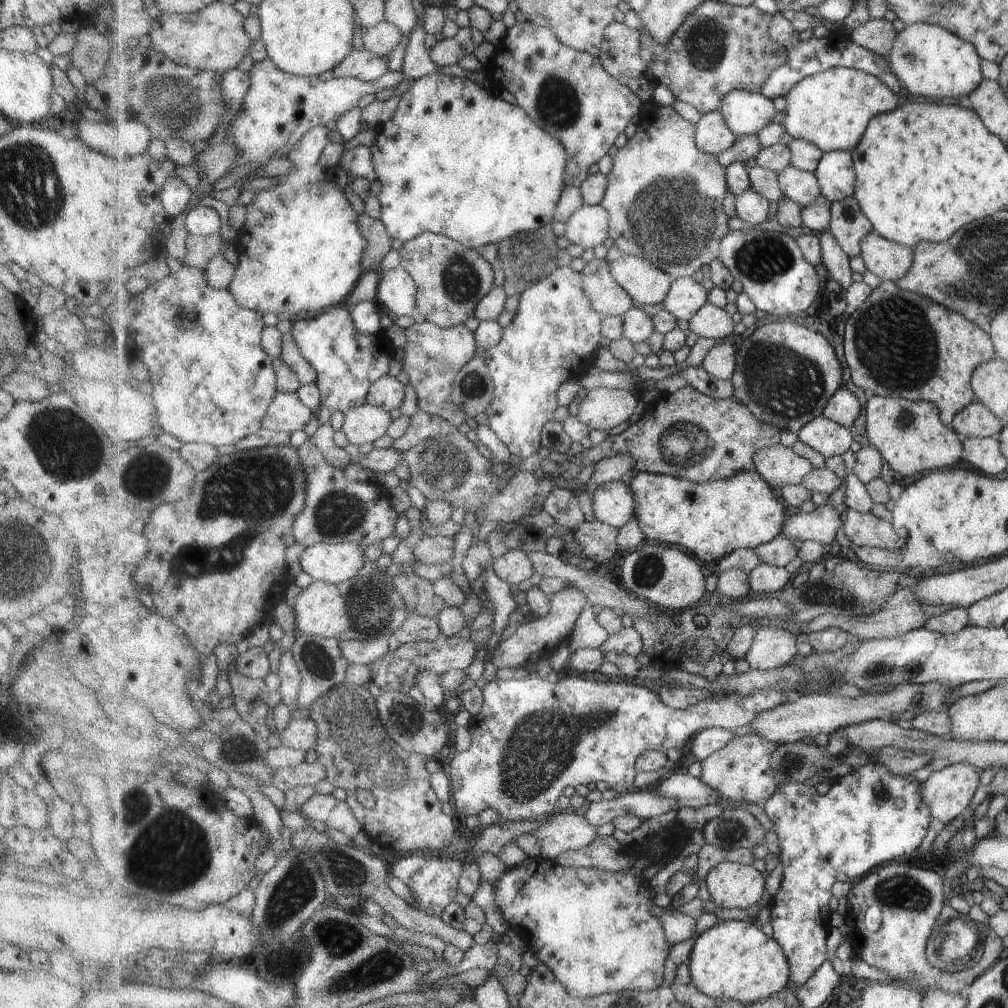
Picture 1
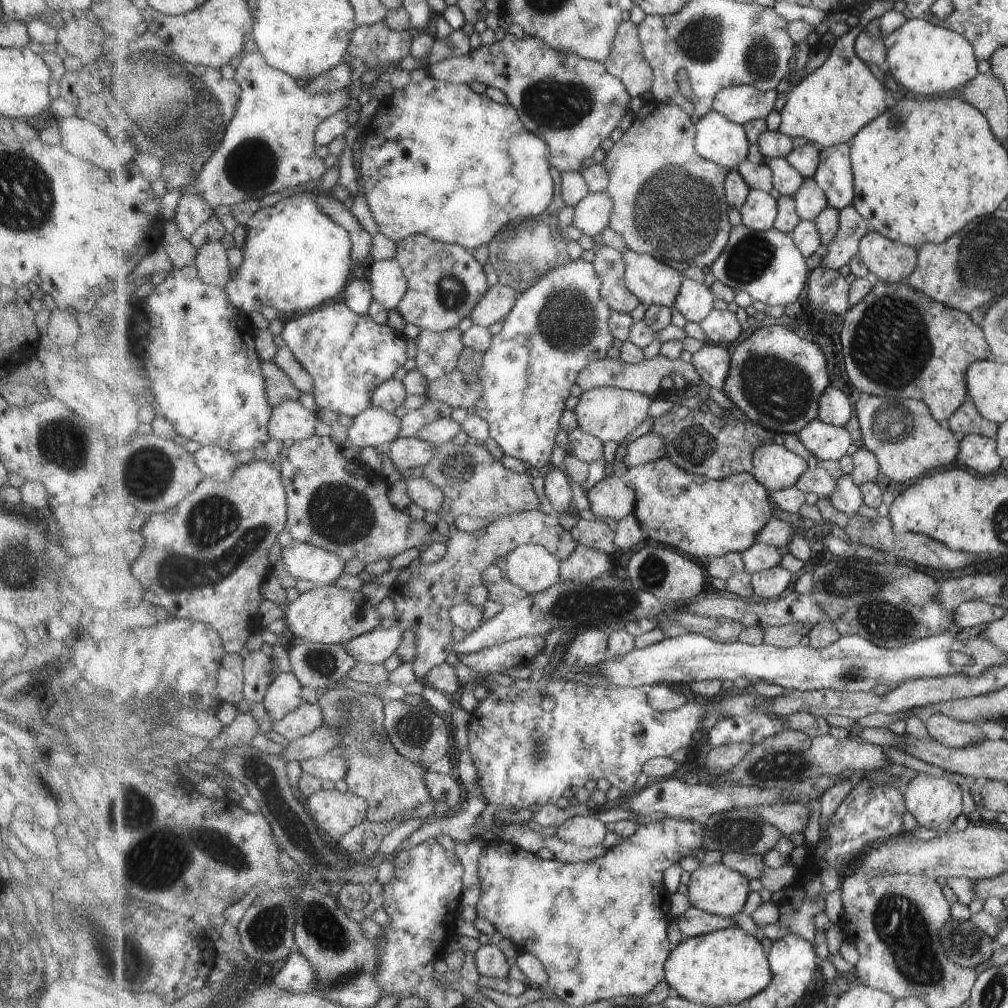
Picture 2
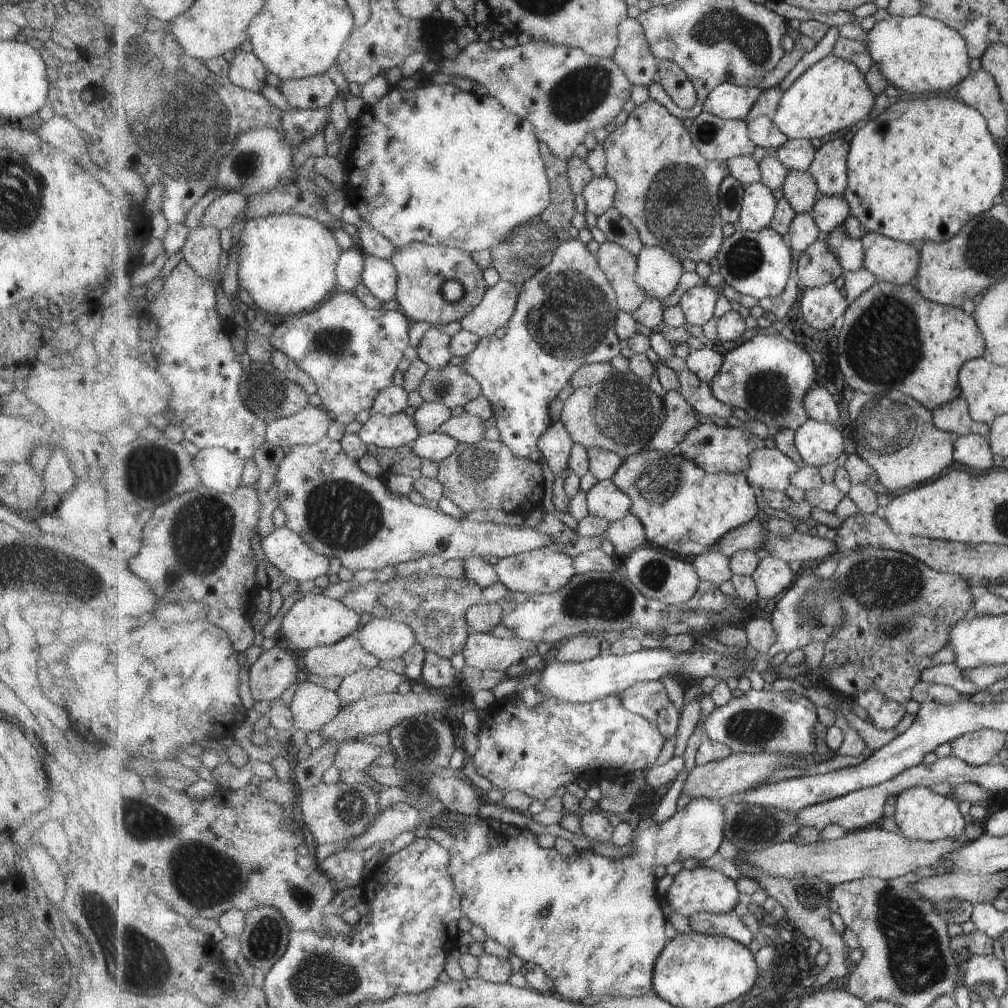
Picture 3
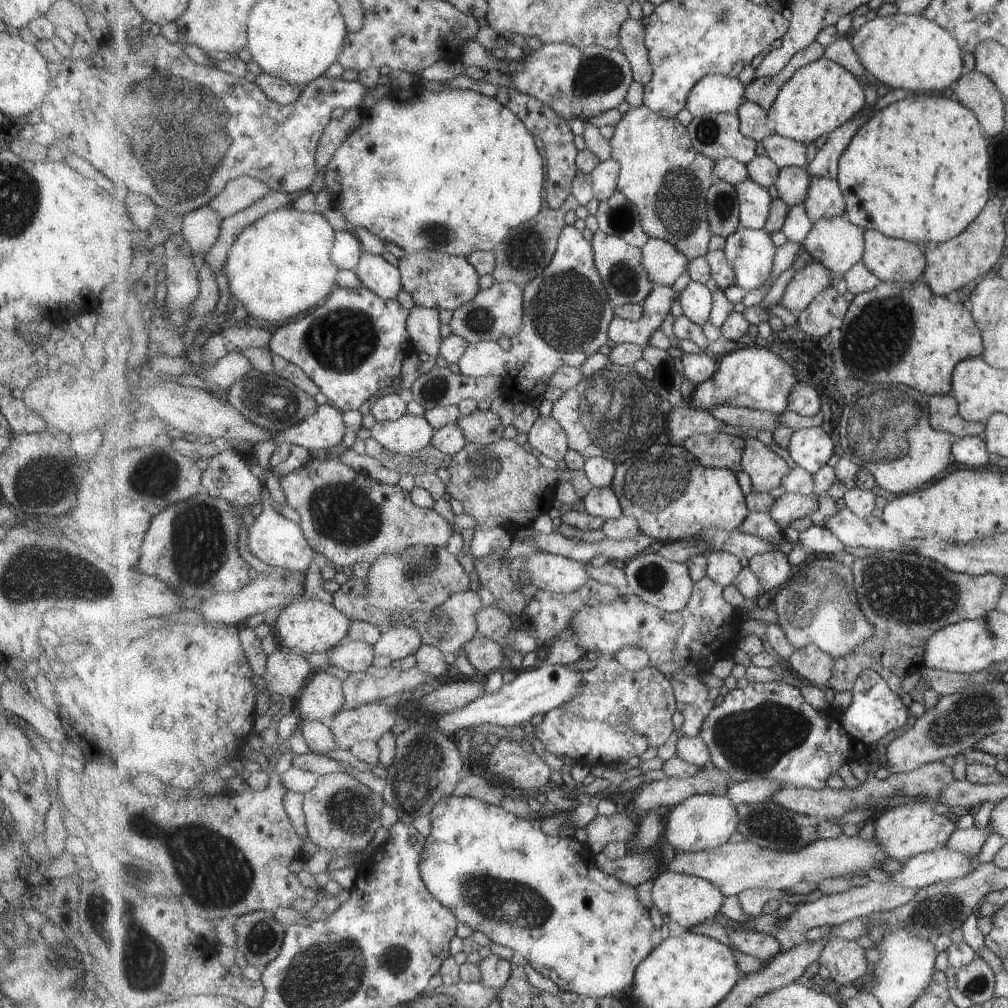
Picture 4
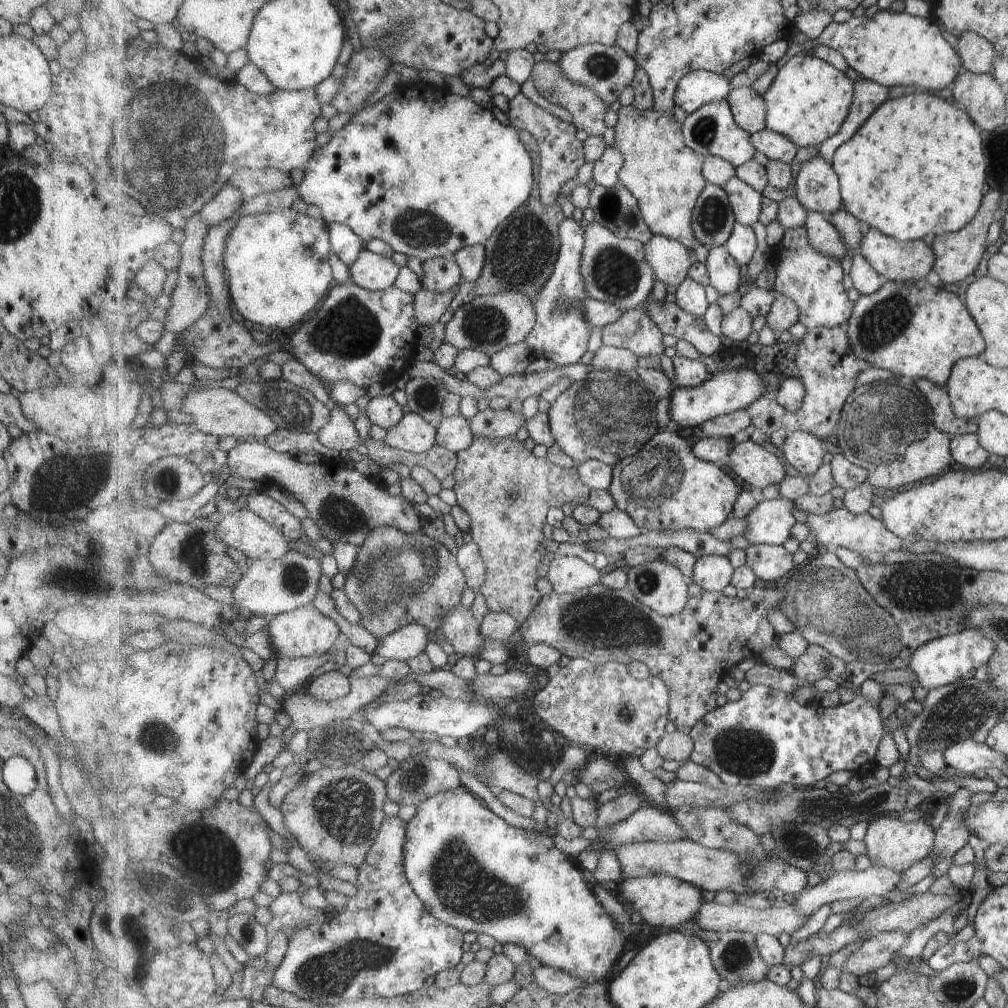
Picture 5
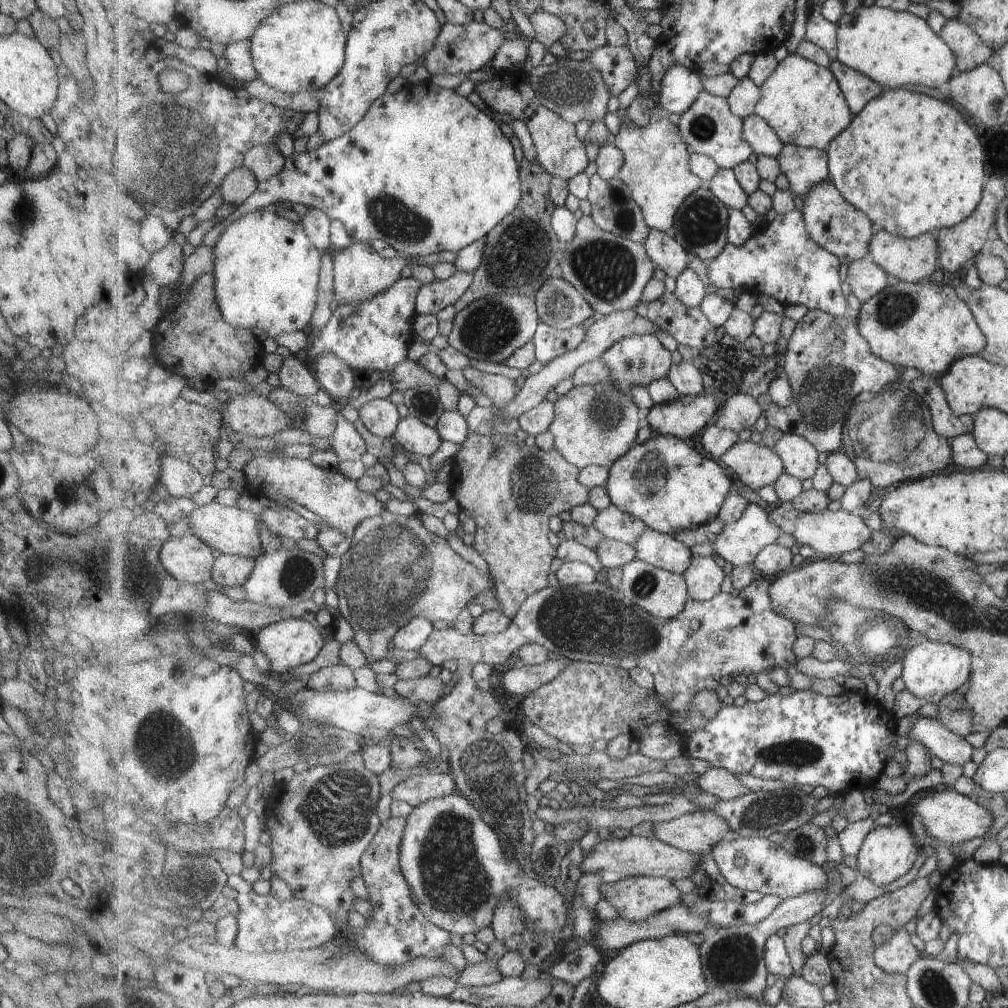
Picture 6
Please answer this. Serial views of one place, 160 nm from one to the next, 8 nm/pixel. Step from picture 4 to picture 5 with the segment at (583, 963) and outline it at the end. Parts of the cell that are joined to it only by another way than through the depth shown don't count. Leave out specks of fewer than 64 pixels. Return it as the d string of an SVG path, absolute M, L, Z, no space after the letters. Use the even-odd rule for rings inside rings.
M461 786L452 791L439 793L427 799L425 803L421 803L417 807L416 815L407 823L407 836L406 836L406 852L405 852L405 870L407 878L413 885L415 892L422 898L426 904L429 912L442 920L445 924L458 928L463 932L476 932L478 935L481 933L491 935L496 938L501 945L505 943L513 943L524 946L533 956L539 959L543 965L549 965L564 971L570 972L572 975L578 976L584 980L584 984L598 983L604 981L611 970L615 968L615 963L622 955L623 946L627 942L629 935L619 932L615 928L615 922L611 916L607 916L607 912L603 910L603 906L597 902L595 894L592 889L585 888L583 882L583 872L577 860L561 854L555 848L555 840L552 836L545 835L545 833L537 832L536 837L531 837L530 833L526 830L511 826L507 824L503 818L499 818L487 808L487 805L473 794L469 789Z

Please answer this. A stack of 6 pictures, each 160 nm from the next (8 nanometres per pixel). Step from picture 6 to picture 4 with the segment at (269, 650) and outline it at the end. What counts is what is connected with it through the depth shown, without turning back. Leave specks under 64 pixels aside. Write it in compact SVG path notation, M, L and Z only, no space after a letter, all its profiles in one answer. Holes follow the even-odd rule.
M304 597L299 602L283 608L274 625L275 639L278 645L289 650L306 654L327 652L341 644L347 636L352 619L341 612L334 604L311 600Z

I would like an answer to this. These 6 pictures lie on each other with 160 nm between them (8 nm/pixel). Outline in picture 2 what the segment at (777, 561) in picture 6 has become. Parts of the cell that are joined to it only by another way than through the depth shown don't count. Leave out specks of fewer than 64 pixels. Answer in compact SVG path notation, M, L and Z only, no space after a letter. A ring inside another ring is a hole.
M783 566L752 574L754 595L760 600L779 599L787 588L794 584L795 576Z

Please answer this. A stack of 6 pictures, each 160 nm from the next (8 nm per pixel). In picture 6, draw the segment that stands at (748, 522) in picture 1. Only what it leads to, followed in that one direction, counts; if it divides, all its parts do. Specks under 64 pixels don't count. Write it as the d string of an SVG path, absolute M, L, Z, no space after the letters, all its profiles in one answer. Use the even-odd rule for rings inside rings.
M654 434L649 440L635 445L627 455L614 462L605 488L612 505L617 506L619 510L643 520L648 529L675 536L683 530L691 531L707 522L717 520L723 504L733 493L734 484L719 463L687 446L685 440L669 434Z

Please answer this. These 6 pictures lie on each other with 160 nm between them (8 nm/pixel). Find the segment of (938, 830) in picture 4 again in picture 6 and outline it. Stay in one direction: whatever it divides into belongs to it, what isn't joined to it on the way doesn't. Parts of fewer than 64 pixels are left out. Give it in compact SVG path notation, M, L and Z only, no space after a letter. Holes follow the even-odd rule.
M908 822L876 827L867 836L859 855L856 857L858 859L856 871L866 878L871 878L877 886L887 886L901 876L905 876L915 866L920 851L921 847L915 844L913 830Z

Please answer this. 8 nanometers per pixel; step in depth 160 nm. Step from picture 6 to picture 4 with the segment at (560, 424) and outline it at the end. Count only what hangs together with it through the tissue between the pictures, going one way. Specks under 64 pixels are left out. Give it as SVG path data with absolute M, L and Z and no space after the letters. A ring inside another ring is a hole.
M613 362L585 377L572 389L564 391L561 398L554 402L551 416L565 429L571 451L577 451L586 458L603 457L616 465L645 452L669 434L667 406L665 400L655 392L653 382L643 378L634 368Z

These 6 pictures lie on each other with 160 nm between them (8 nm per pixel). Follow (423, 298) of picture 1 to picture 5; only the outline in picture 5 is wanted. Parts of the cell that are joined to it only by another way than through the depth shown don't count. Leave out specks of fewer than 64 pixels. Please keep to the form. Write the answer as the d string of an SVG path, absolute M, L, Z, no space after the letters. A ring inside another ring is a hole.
M437 257L422 262L423 287L430 291L444 293L458 288L464 281L461 269L453 257Z

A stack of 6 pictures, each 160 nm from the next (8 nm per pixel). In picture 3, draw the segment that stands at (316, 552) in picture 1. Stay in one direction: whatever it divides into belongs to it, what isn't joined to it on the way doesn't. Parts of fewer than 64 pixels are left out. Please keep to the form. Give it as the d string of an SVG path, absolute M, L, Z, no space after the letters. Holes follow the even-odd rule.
M287 524L262 538L260 548L265 551L269 563L299 583L327 575L331 566L329 558L315 553L304 538L290 530Z

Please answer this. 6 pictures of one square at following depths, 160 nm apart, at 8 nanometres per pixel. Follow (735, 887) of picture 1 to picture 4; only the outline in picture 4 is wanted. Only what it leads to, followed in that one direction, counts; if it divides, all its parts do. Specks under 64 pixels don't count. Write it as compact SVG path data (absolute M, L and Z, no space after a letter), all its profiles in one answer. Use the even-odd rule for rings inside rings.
M673 871L659 872L655 876L651 897L653 905L665 923L679 924L690 929L695 924L711 921L717 912L721 912L726 894L711 881Z

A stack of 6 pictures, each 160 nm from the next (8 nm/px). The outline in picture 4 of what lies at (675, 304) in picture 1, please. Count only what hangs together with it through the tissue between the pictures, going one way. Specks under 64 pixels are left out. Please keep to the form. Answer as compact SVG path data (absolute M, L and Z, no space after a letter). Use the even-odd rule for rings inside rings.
M690 281L680 292L678 298L683 307L684 315L692 322L703 326L710 321L714 307L714 293L704 284Z

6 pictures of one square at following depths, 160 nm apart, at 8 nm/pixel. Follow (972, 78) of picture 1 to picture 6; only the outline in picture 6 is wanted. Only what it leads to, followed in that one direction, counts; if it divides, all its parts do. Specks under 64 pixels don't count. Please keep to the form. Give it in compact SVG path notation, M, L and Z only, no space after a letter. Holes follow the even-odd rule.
M860 6L852 14L842 14L836 22L837 59L848 68L865 74L883 88L902 89L903 86L921 85L946 89L958 72L955 52L939 33L934 32L927 20L907 11L885 7Z

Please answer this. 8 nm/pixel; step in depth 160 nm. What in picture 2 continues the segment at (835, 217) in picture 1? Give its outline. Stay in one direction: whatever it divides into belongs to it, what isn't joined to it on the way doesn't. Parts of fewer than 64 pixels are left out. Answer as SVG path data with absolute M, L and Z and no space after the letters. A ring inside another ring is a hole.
M855 206L842 209L839 214L839 231L833 244L821 251L821 265L839 270L860 255L861 240L870 233L868 223Z

